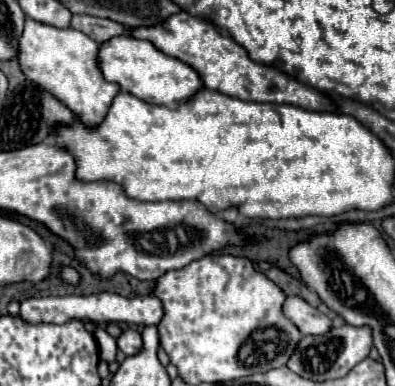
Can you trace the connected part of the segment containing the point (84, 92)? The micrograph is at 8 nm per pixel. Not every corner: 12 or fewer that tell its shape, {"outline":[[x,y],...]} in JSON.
{"outline":[[27,17],[17,47],[29,81],[85,125],[119,85],[97,67],[99,43]]}

